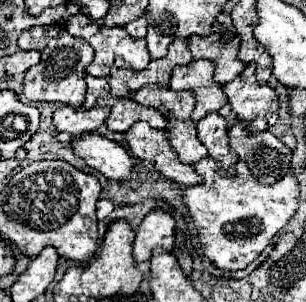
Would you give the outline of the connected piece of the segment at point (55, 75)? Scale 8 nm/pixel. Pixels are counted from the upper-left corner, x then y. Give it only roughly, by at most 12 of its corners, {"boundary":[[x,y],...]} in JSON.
{"boundary":[[64,24],[34,26],[18,48],[42,60],[28,100],[82,106],[92,48]]}

